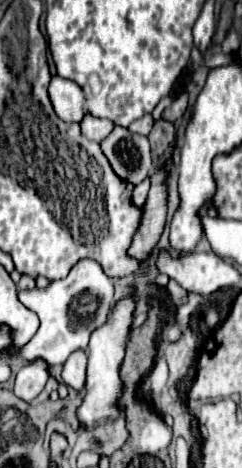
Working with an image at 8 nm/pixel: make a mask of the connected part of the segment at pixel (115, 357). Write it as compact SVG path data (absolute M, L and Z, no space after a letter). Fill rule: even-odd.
M132 297L124 299L122 303L114 305L108 317L108 323L100 329L96 329L92 333L90 339L90 349L88 349L88 377L86 377L86 389L88 395L84 399L84 403L78 409L78 419L84 427L90 427L96 419L116 419L118 417L118 405L116 399L122 393L122 381L118 375L120 363L124 359L124 347L126 347L126 339L128 339L128 327L132 323L132 309L134 309L134 301Z

